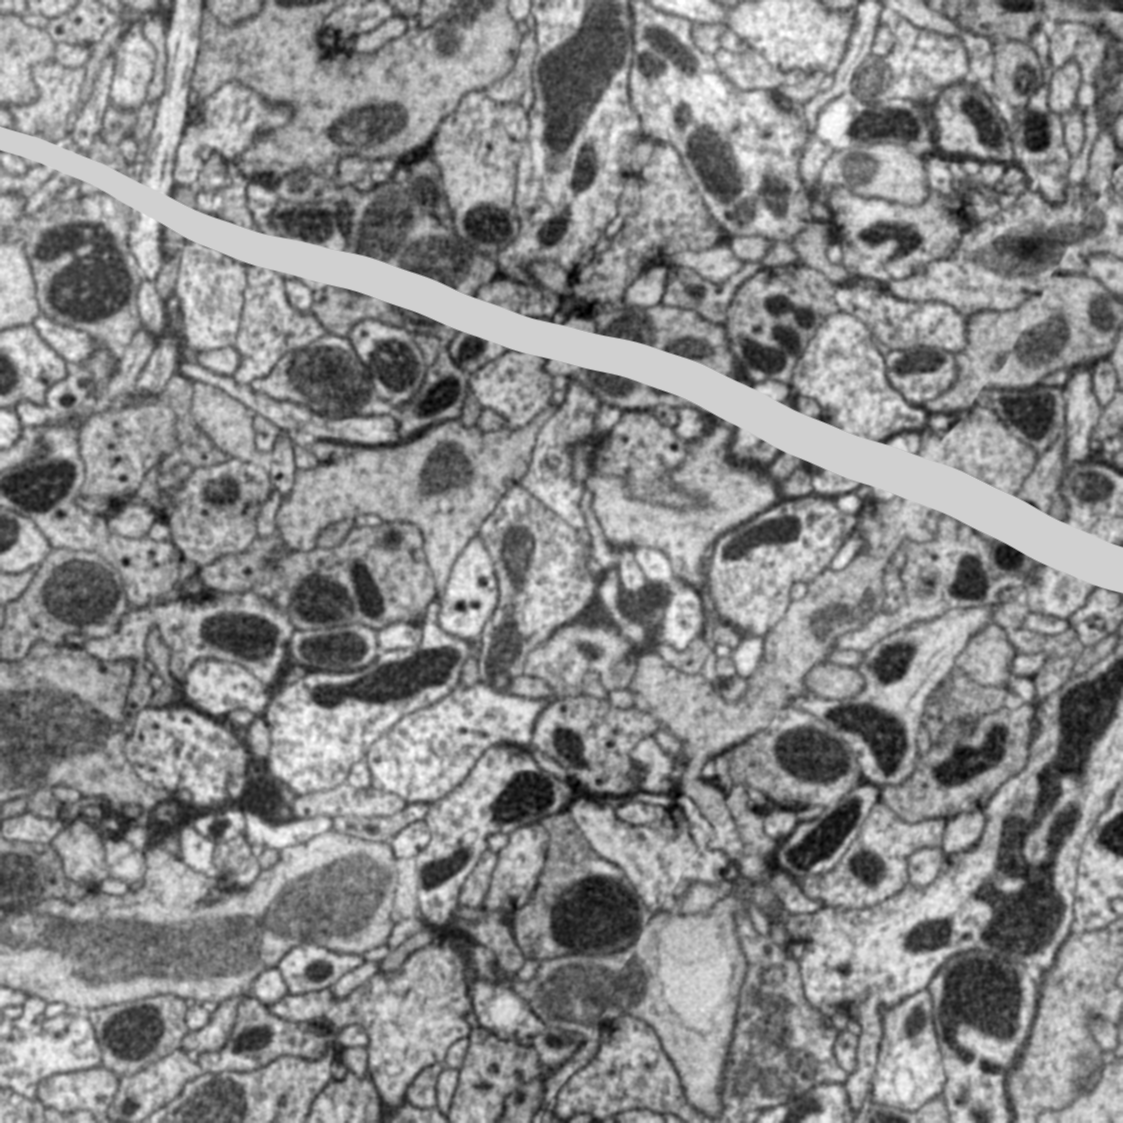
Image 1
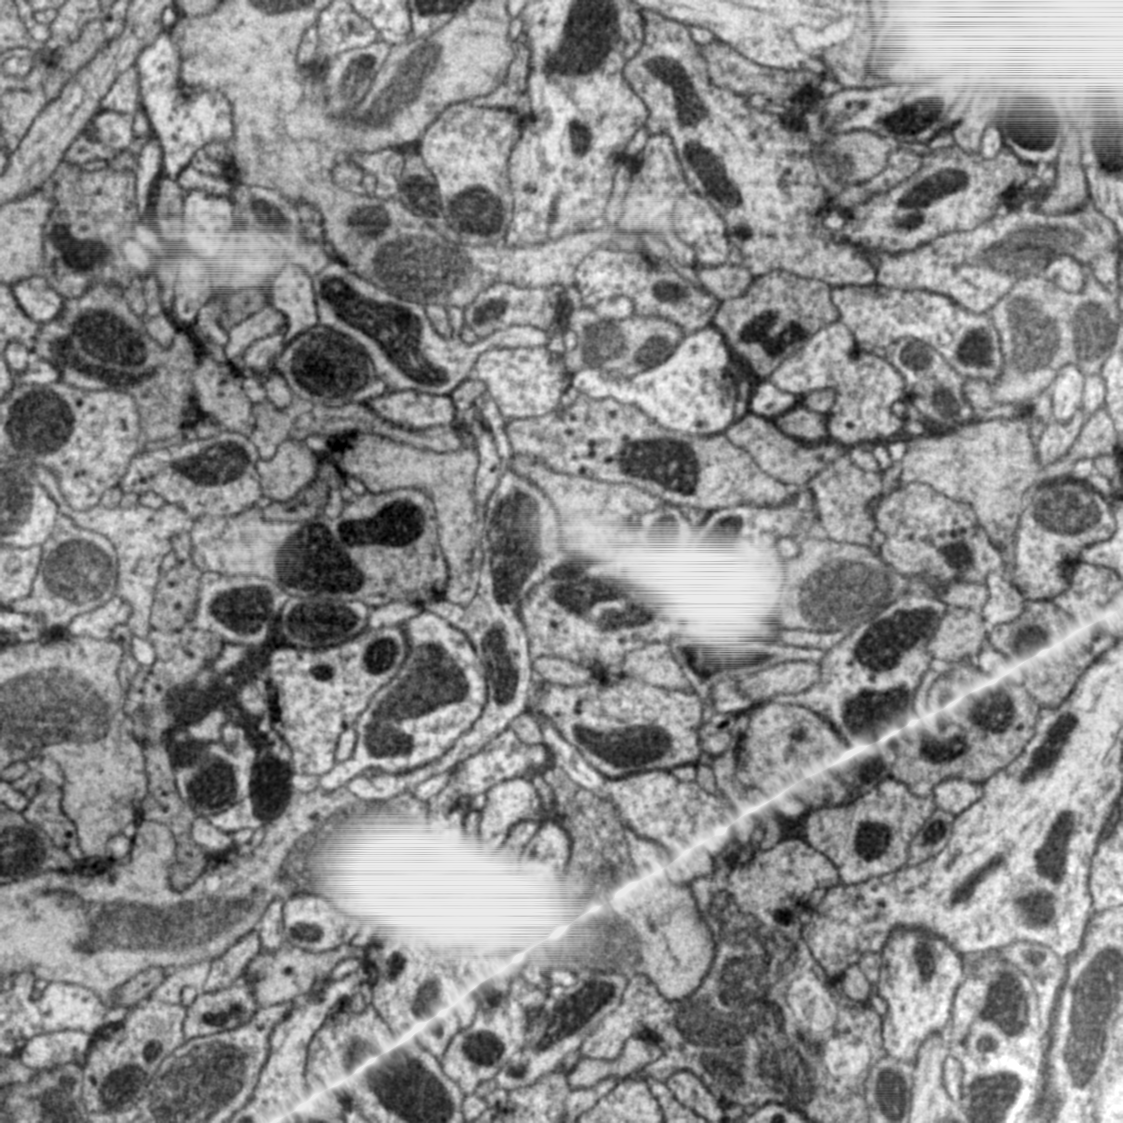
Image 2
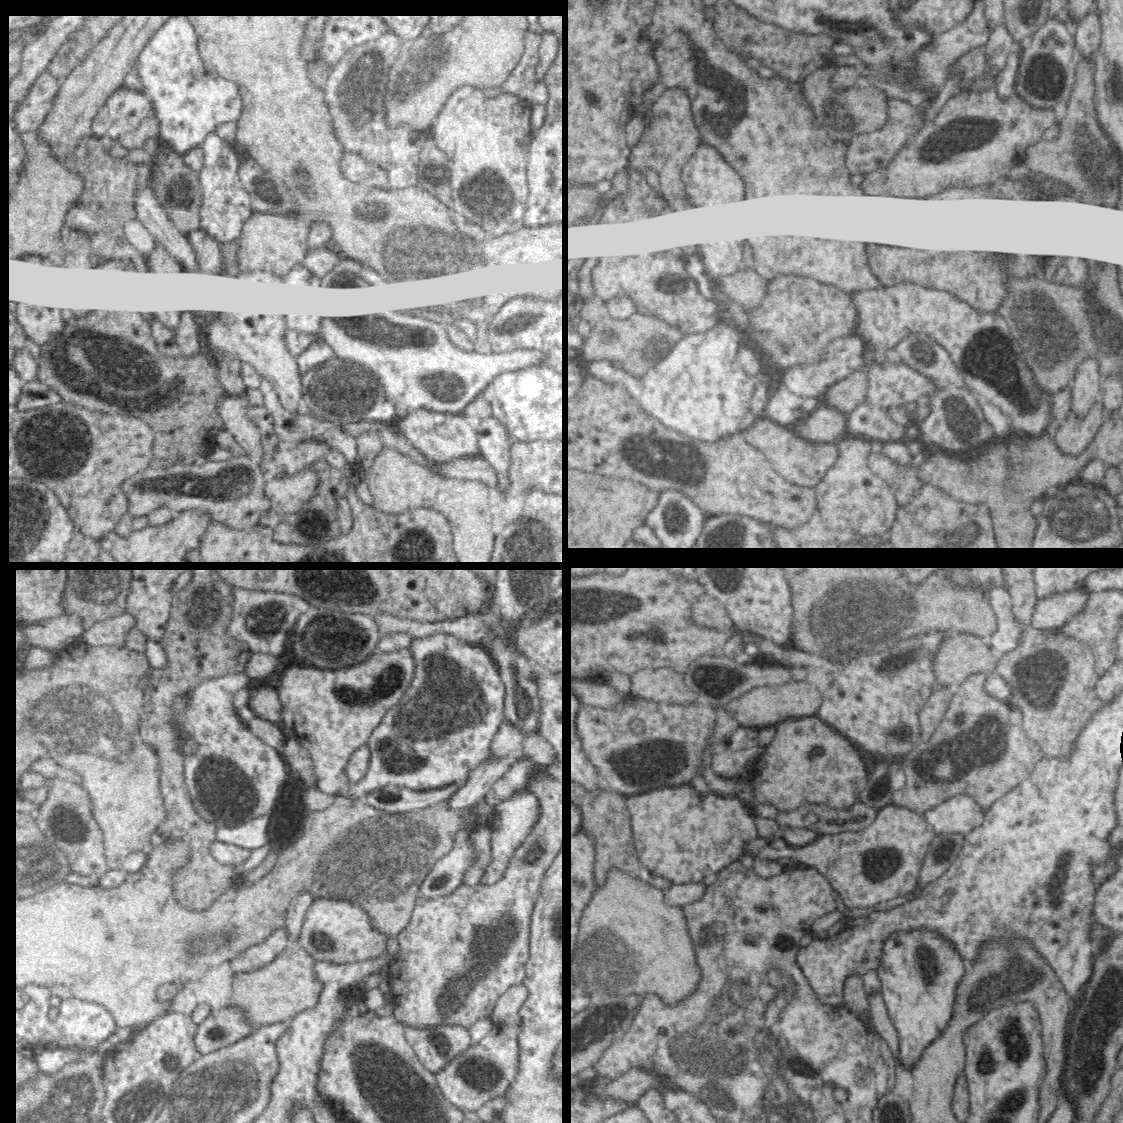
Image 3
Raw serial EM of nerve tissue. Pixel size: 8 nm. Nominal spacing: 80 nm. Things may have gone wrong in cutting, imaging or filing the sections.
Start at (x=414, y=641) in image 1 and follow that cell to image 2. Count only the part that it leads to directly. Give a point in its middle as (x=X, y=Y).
(x=387, y=616)

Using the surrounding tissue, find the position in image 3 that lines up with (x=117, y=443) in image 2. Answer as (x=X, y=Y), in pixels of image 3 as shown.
(x=133, y=468)

